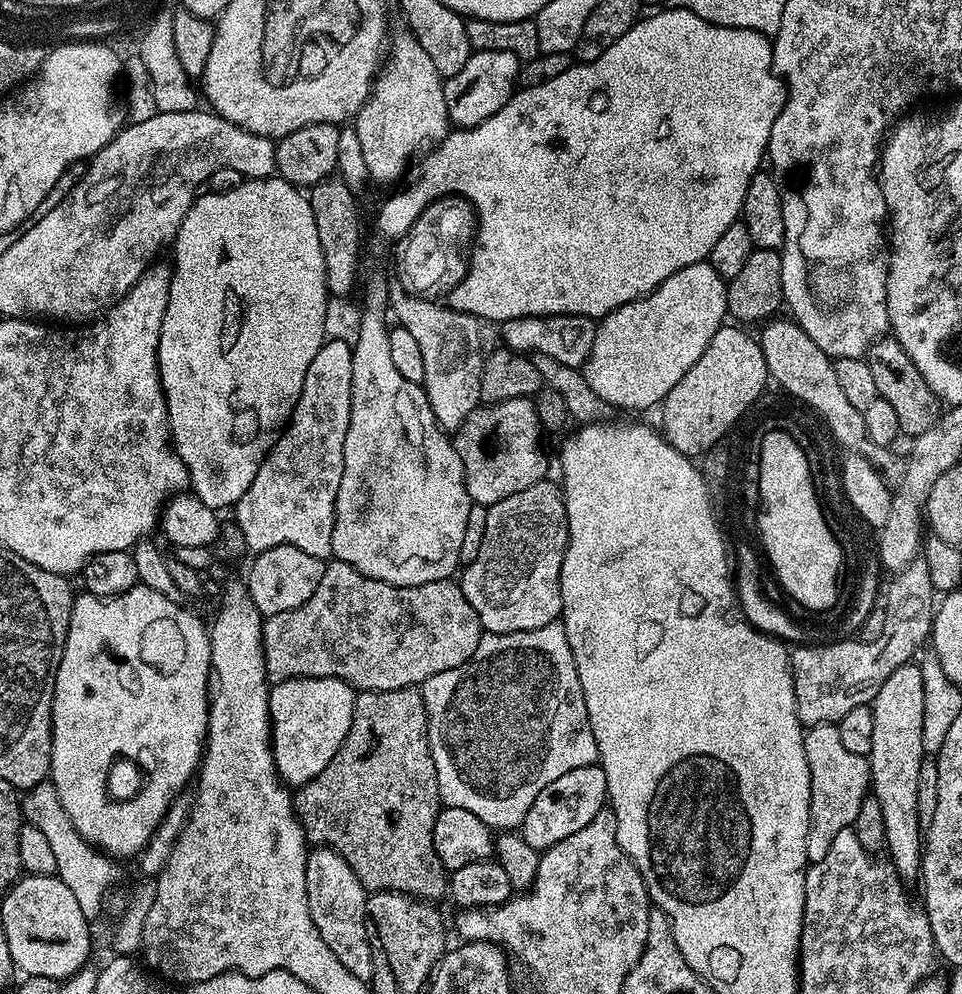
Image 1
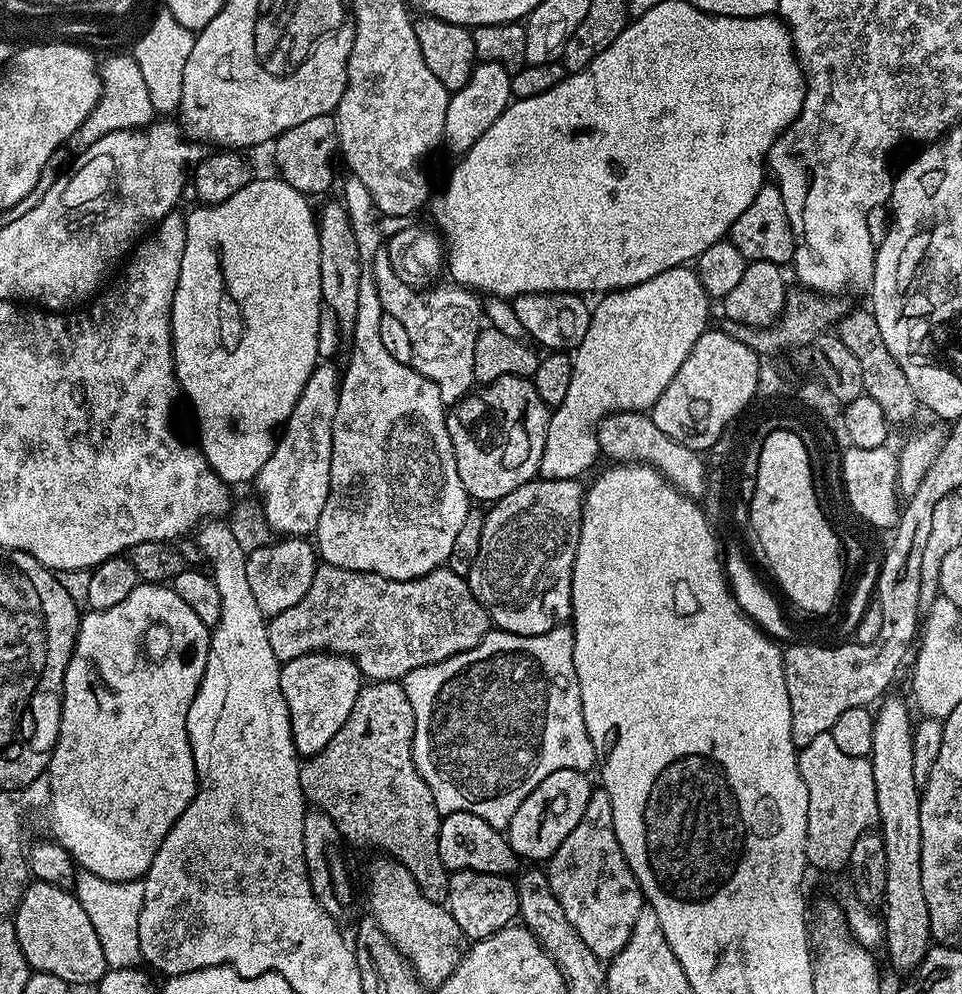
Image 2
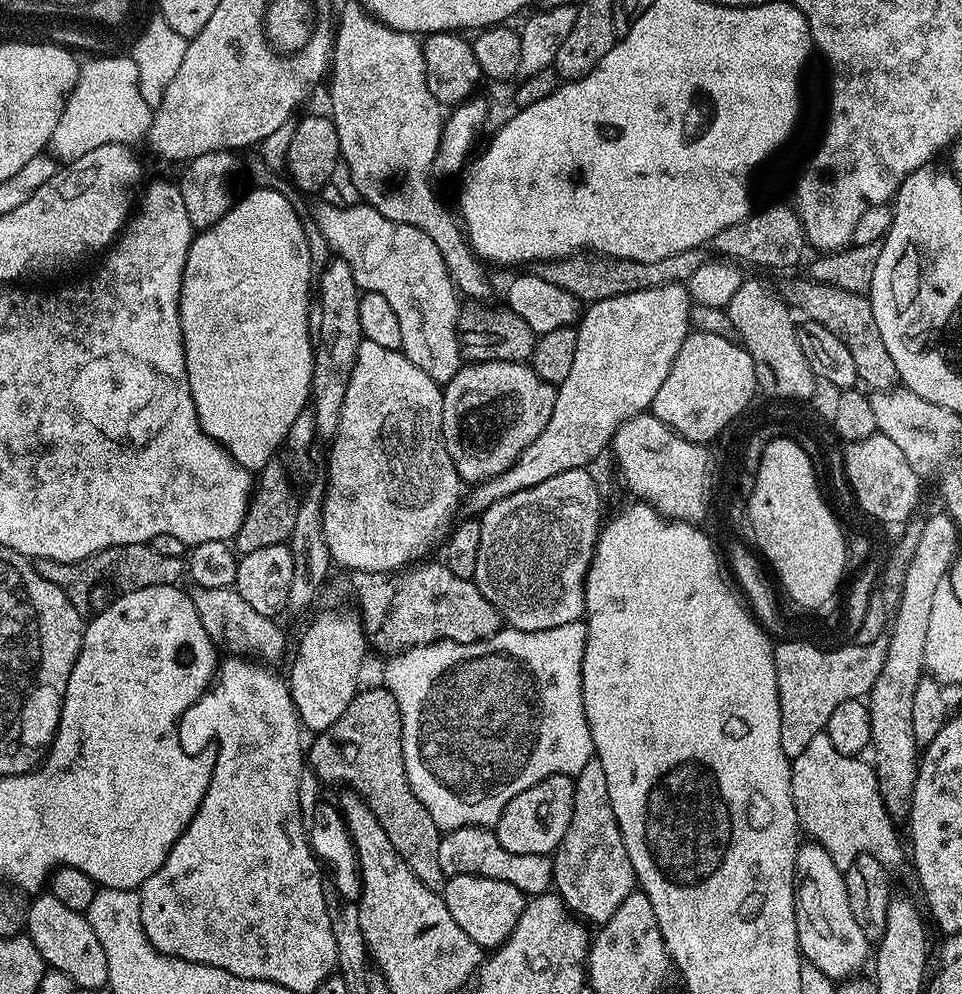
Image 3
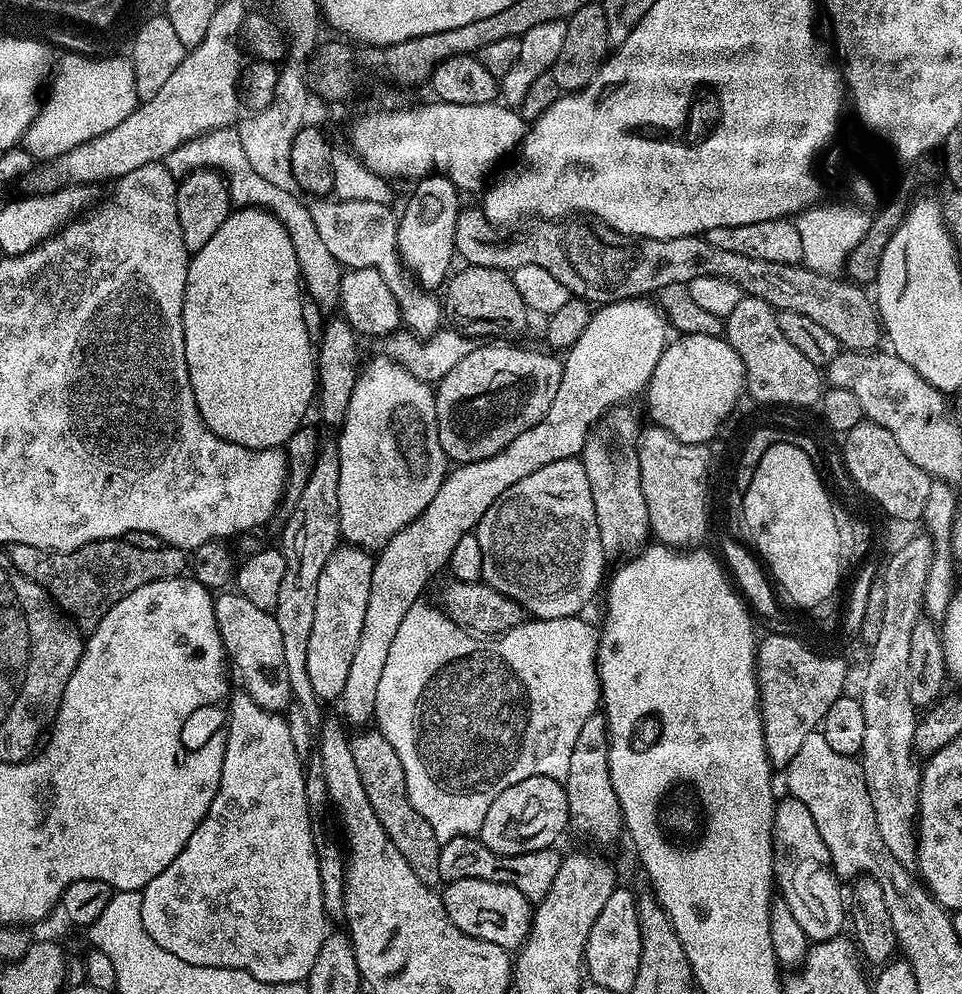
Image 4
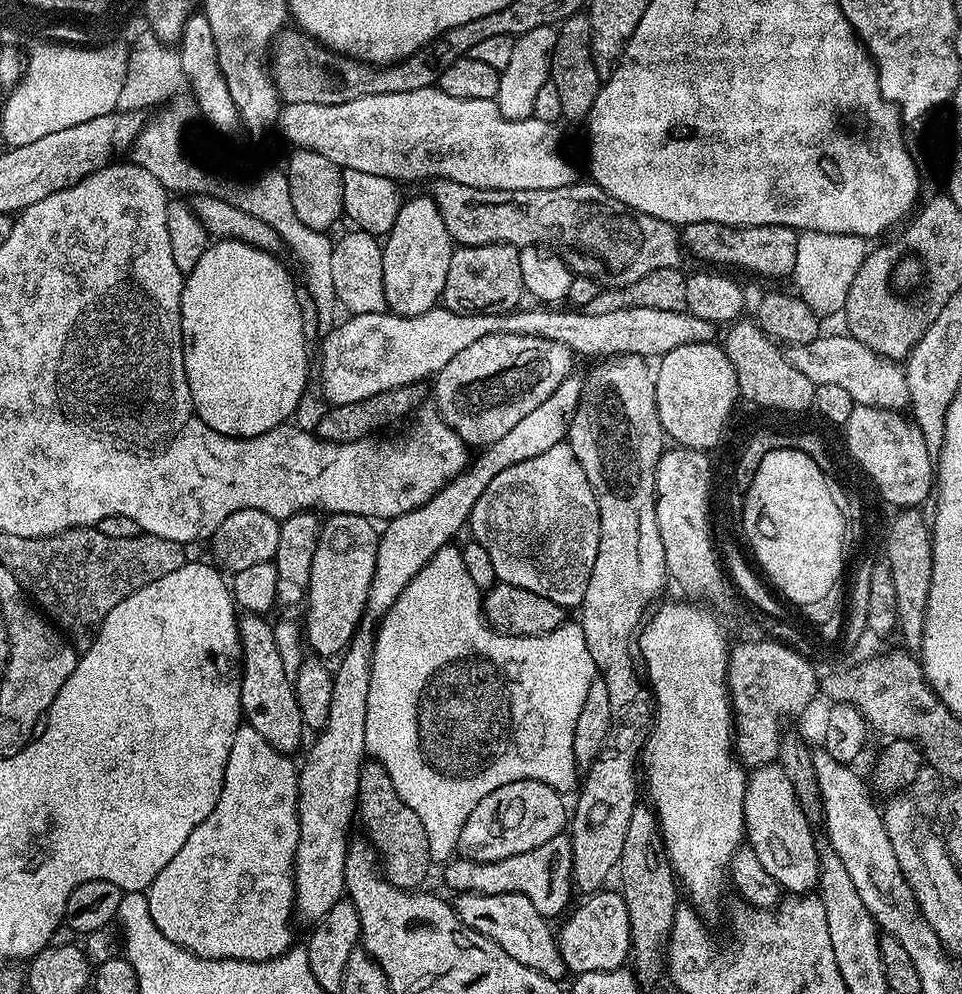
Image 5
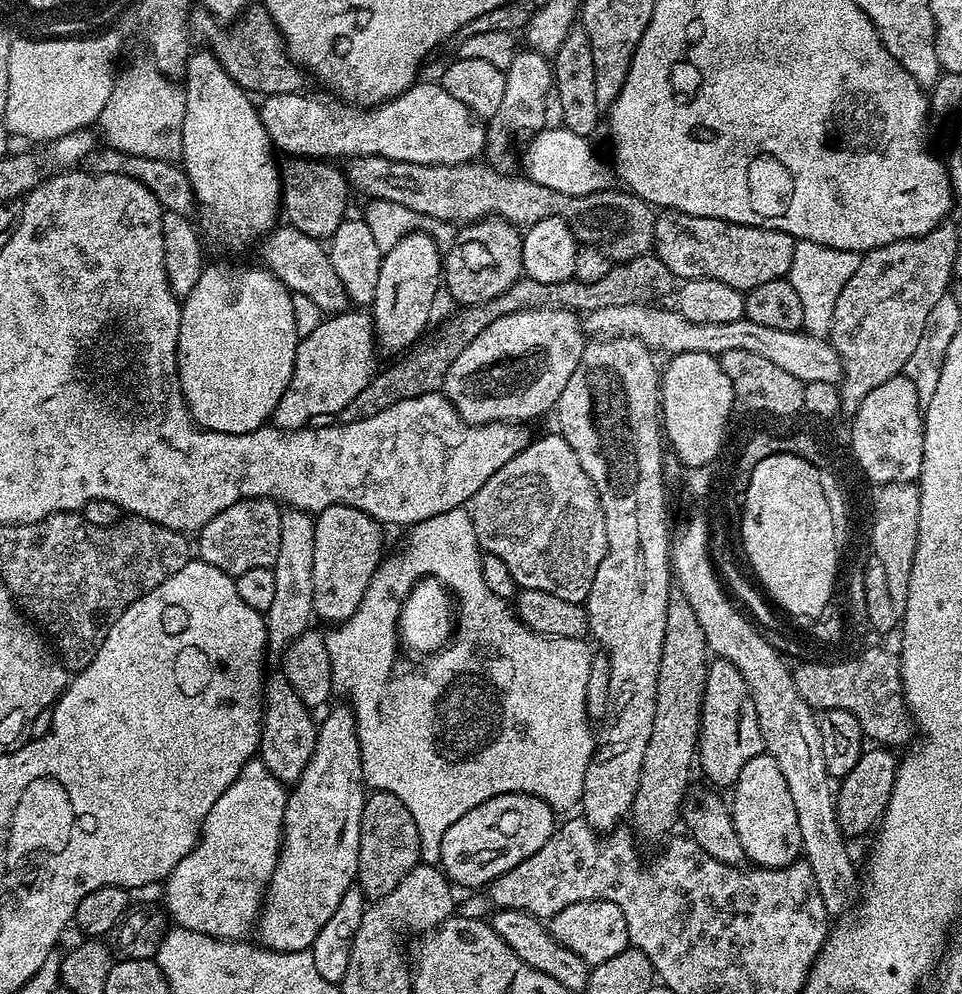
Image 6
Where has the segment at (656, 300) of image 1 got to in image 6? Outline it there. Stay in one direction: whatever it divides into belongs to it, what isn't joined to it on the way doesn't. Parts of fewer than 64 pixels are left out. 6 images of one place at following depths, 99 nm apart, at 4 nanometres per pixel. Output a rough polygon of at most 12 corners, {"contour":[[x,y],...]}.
{"contour":[[351,707],[327,709],[288,794],[258,917],[311,949],[356,884],[366,799]]}

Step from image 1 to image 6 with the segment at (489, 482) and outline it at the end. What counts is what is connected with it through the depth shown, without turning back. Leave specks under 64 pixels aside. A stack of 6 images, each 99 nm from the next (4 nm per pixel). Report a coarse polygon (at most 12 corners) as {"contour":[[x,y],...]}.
{"contour":[[581,317],[495,318],[443,395],[467,424],[555,409],[582,358]]}

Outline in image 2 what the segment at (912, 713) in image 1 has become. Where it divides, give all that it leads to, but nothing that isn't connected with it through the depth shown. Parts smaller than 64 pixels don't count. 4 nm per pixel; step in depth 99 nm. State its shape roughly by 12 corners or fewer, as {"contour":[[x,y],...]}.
{"contour":[[875,709],[870,759],[886,850],[883,947],[908,974],[932,931],[922,890],[914,716]]}

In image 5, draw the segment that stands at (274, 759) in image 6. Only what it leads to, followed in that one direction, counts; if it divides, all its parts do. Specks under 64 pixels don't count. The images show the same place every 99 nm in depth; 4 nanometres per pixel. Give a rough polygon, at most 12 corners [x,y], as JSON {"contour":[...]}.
{"contour":[[239,617],[242,716],[274,750],[306,735],[273,625]]}

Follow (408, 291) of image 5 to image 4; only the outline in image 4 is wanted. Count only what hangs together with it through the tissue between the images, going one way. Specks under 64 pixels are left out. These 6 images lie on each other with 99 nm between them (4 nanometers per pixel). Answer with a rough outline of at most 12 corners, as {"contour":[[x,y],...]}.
{"contour":[[415,181],[396,225],[401,261],[436,290],[457,259],[461,189]]}

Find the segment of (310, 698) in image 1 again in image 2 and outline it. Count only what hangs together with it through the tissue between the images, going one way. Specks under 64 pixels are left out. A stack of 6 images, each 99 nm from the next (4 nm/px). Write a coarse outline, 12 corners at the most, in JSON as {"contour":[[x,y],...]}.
{"contour":[[348,656],[283,661],[280,689],[297,753],[342,730],[362,677]]}

